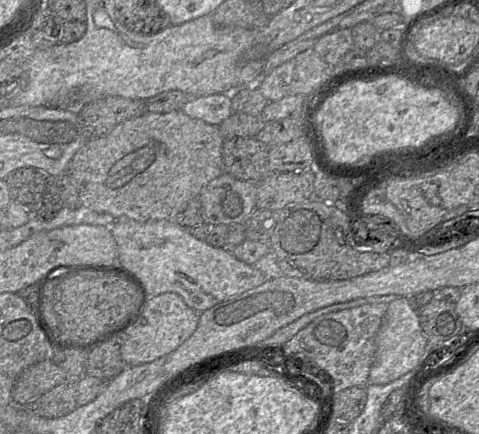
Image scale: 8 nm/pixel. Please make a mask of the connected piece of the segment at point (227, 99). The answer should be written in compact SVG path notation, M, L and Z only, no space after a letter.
M231 94L189 97L181 111L191 118L219 126L233 113Z

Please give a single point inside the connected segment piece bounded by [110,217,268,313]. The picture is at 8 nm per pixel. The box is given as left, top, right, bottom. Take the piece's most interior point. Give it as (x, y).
(166, 257)

